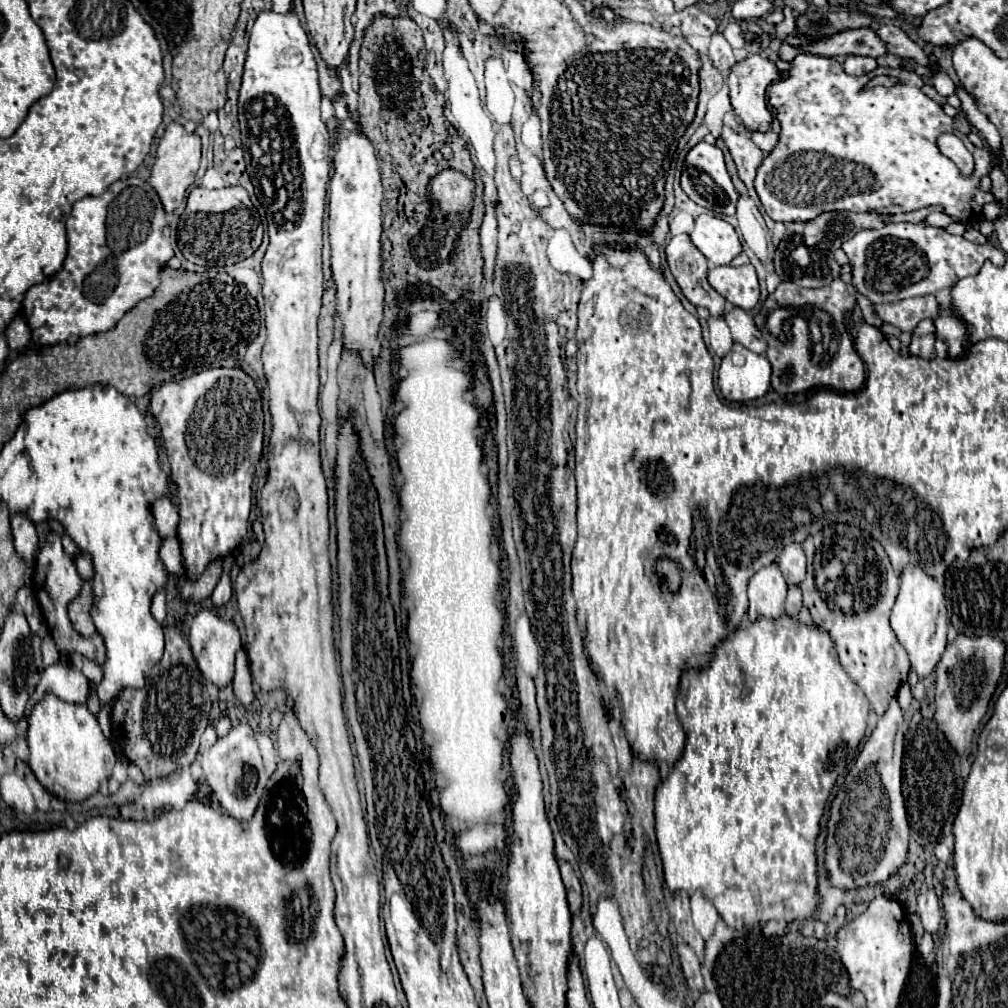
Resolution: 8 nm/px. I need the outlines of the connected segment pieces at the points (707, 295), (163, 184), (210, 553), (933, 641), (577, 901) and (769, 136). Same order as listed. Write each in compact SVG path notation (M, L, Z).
M688 235L672 237L666 245L666 257L672 275L676 277L682 293L694 307L706 307L712 317L722 317L726 311L726 299L718 295L708 279L708 261L696 249Z
M176 121L170 123L166 127L164 137L158 143L156 161L154 161L154 167L150 173L150 183L152 183L154 191L158 193L166 213L180 207L180 203L184 201L186 189L194 183L198 165L200 165L200 137L196 133L186 133L182 123L176 123Z
M208 369L198 375L182 379L182 383L164 383L150 397L150 411L156 417L172 469L172 481L178 497L178 541L184 557L186 577L196 581L206 565L214 559L226 557L238 549L248 533L254 465L262 455L262 399L256 383L240 369Z
M908 565L902 571L902 583L896 597L896 603L892 607L890 625L906 649L912 669L918 673L920 679L928 677L936 663L940 661L947 643L947 623L945 618L946 599L944 585L941 585L934 577L930 577L920 565Z
M560 861L558 865L560 865L560 871L562 871L562 880L567 891L570 913L576 915L582 907L582 885L580 885L574 869L566 861Z
M770 129L770 131L752 131L750 139L764 151L764 153L770 153L778 141L778 129Z

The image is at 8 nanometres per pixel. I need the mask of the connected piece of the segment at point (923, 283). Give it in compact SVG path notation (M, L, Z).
M926 221L920 223L888 223L882 229L868 229L856 233L850 241L842 245L844 253L850 259L852 267L852 285L856 291L860 291L864 297L868 297L872 303L896 303L900 299L908 297L920 297L920 295L934 295L940 305L947 308L950 305L950 289L956 281L976 275L984 261L992 261L996 267L1002 267L1006 263L1006 255L994 247L990 241L984 245L976 245L960 235L950 235L942 227L932 227Z

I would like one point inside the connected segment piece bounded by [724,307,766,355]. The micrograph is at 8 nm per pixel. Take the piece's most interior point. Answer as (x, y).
(744, 330)

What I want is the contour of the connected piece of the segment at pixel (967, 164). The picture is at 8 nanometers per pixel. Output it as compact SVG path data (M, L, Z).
M944 133L938 137L938 147L940 151L950 157L950 159L956 159L956 161L962 161L958 163L960 171L964 175L970 175L974 171L974 163L972 163L972 155L968 153L968 149L964 147L964 143L956 137L956 135L950 135L950 133Z

